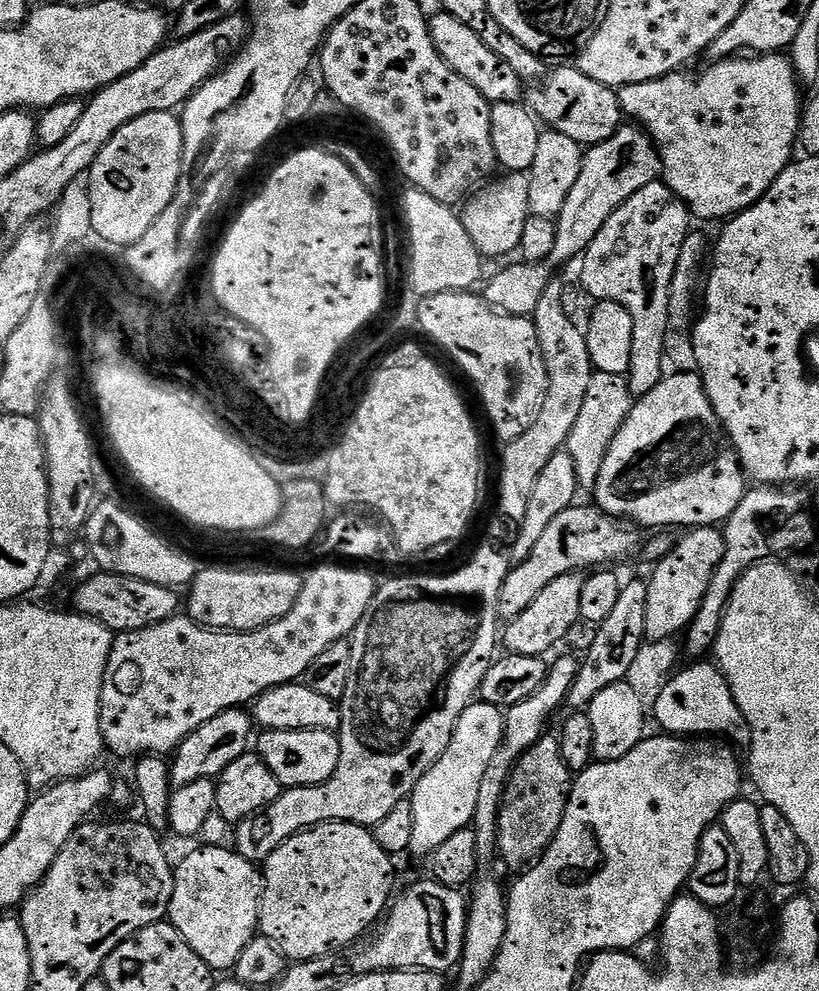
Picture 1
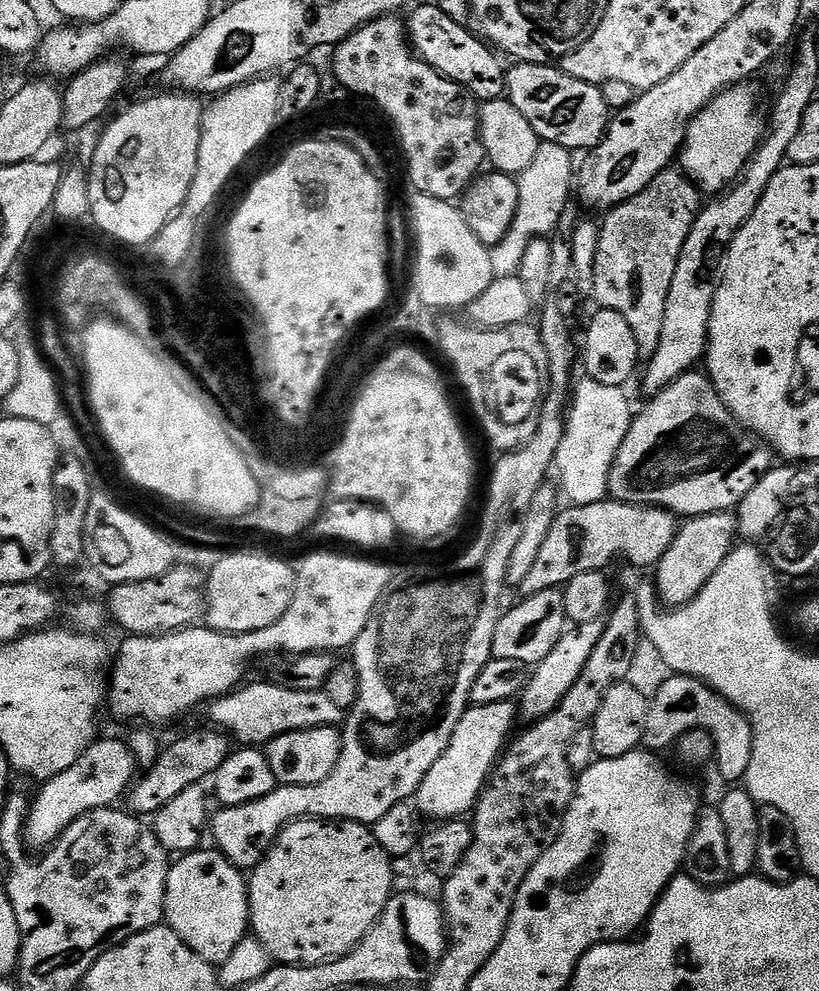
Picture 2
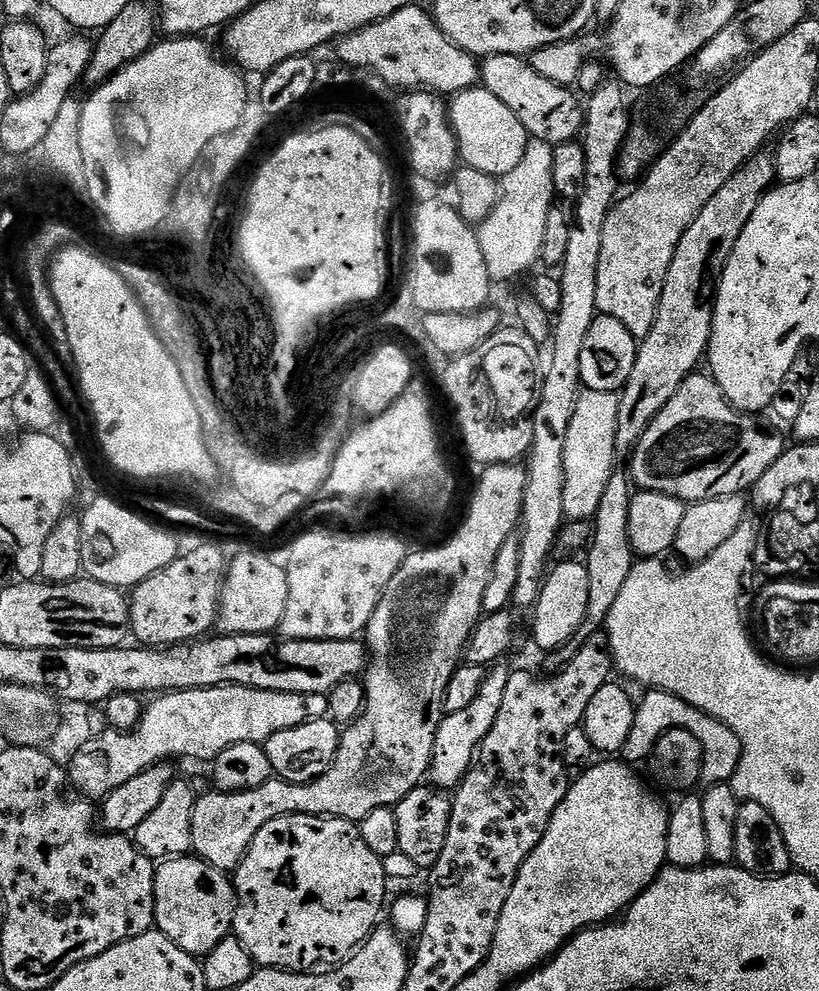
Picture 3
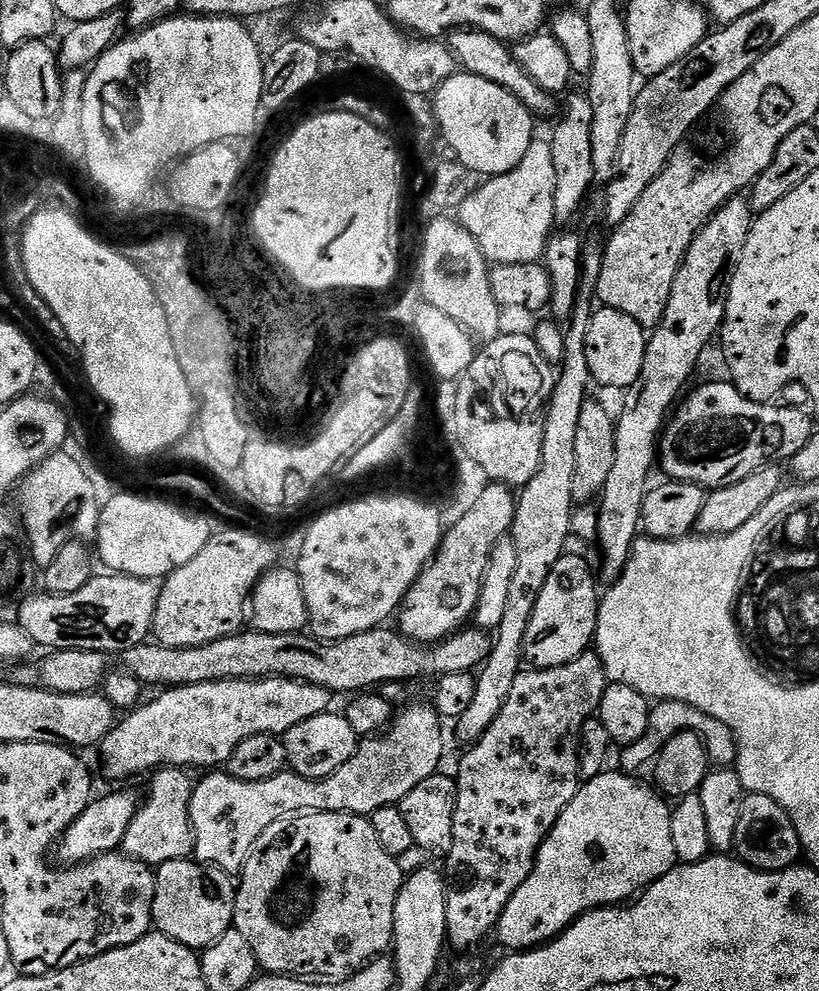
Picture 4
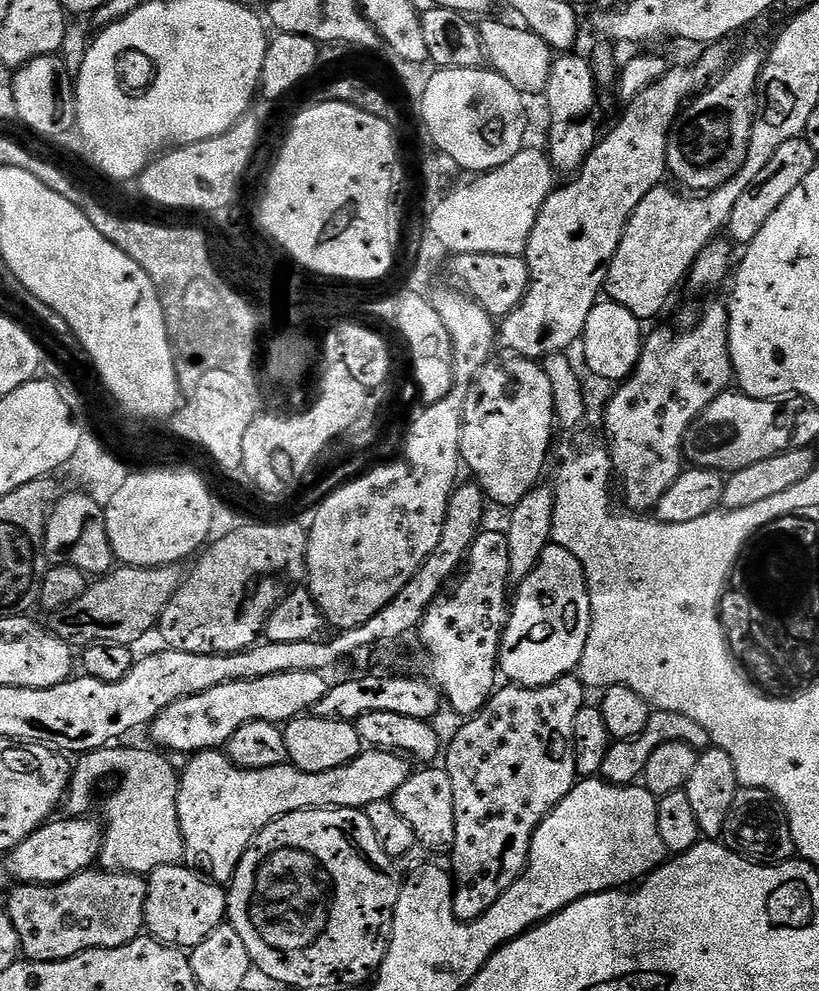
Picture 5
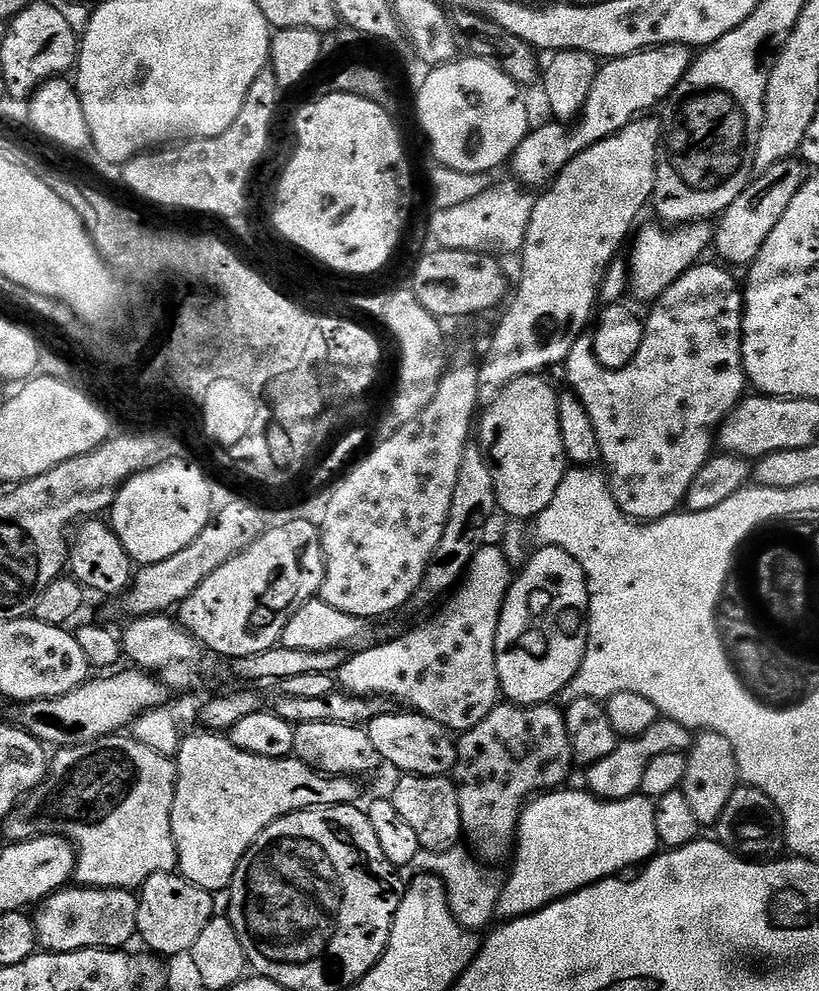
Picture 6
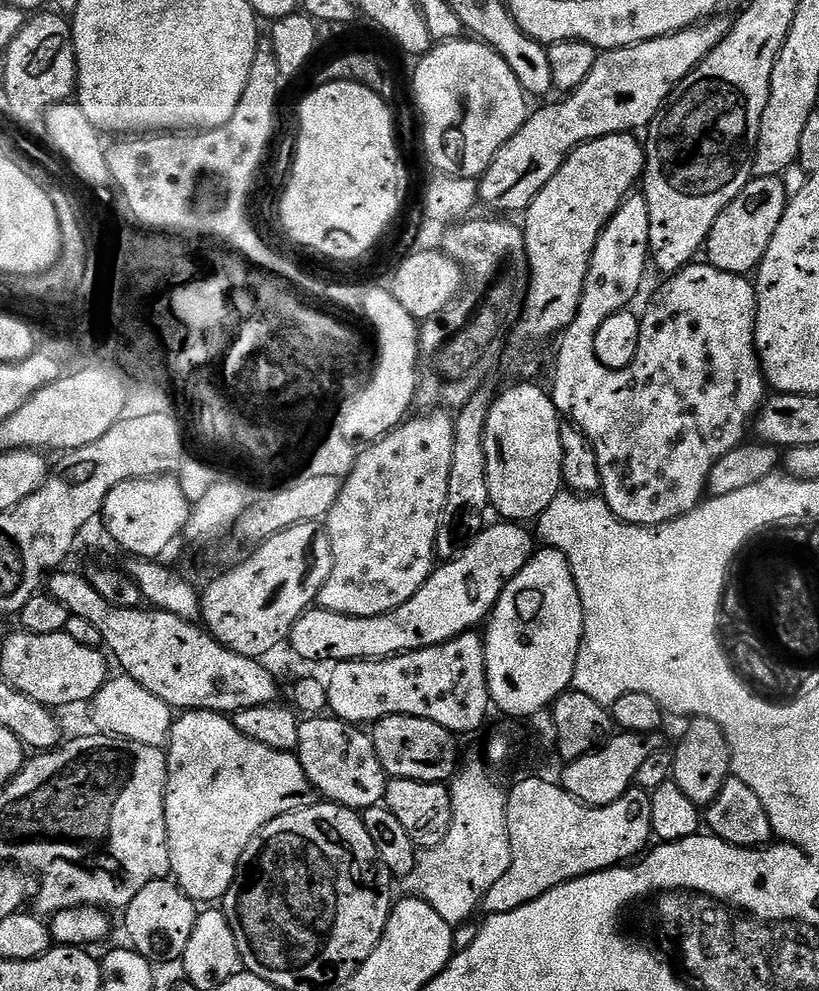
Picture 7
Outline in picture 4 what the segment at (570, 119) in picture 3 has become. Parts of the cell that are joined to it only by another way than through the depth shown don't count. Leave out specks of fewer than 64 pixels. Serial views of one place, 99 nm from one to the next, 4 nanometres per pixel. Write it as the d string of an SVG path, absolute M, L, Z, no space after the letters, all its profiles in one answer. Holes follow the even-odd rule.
M457 28L447 33L446 43L453 56L455 56L457 65L463 71L469 72L472 76L478 78L486 78L490 82L502 86L507 92L514 94L514 98L522 101L529 112L537 117L548 116L555 108L557 111L557 97L553 93L539 88L528 77L526 72L522 70L520 63L516 61L513 49L505 41L494 38L477 28Z

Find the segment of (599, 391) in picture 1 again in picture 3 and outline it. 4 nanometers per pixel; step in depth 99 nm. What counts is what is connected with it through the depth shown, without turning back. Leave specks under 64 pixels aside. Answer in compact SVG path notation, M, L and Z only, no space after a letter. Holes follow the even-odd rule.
M584 390L576 398L574 414L568 419L562 447L564 461L564 515L572 522L588 522L606 494L606 486L617 471L616 435L620 398L615 392Z

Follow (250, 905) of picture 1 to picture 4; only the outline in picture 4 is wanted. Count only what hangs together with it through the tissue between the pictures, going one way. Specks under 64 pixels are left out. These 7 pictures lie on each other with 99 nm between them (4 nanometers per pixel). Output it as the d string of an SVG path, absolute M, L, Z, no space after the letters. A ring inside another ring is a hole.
M192 858L171 860L155 869L156 893L152 899L152 919L164 935L193 950L209 948L234 924L236 888L234 880L221 868L201 864Z

